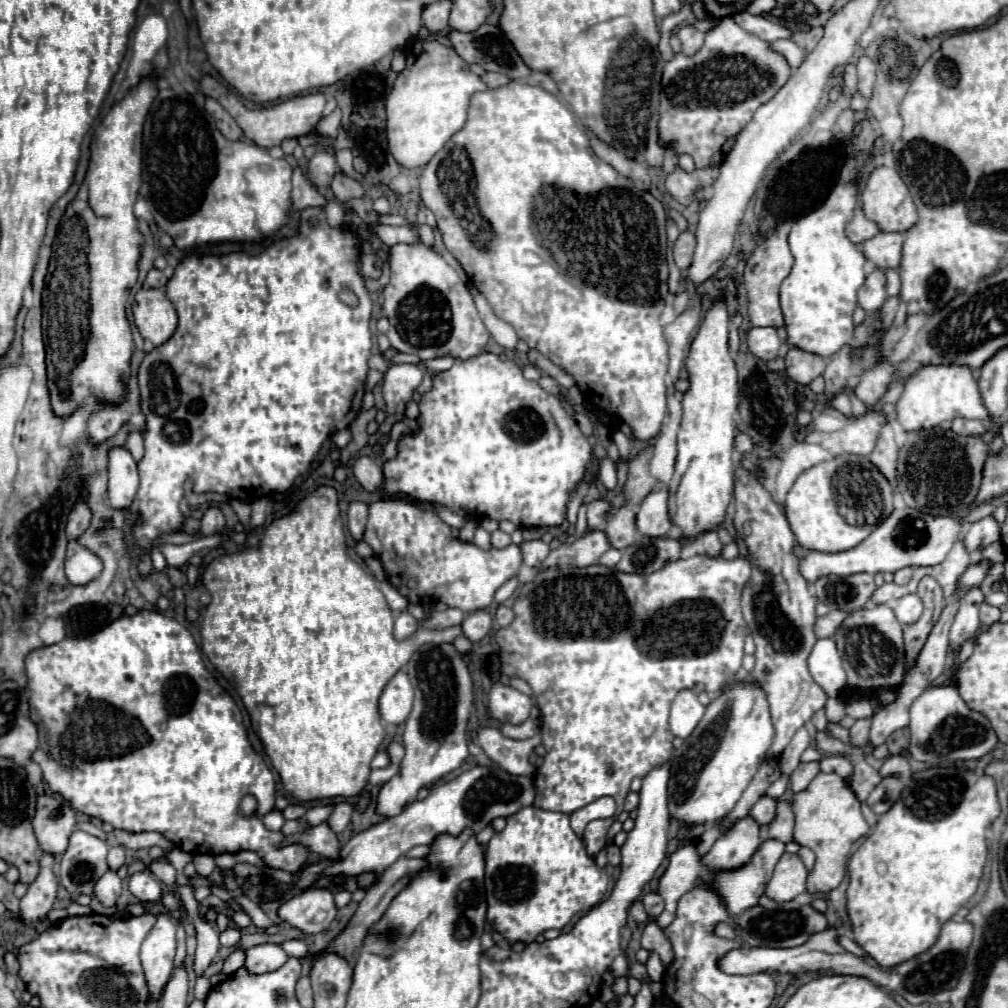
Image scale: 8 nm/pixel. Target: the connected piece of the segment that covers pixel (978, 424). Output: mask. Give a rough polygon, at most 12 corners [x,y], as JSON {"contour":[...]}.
{"contour":[[952,420],[952,430],[964,436],[986,432],[982,420]]}

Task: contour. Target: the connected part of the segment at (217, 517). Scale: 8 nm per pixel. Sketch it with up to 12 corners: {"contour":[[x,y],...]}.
{"contour":[[218,508],[206,510],[200,526],[204,536],[224,530],[224,516]]}

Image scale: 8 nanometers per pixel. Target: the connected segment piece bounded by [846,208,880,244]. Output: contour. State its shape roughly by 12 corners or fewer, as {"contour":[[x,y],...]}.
{"contour":[[856,208],[846,236],[854,244],[876,236],[880,230]]}

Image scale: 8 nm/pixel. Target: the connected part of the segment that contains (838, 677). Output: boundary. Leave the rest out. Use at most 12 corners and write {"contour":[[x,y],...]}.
{"contour":[[832,638],[818,640],[808,656],[814,682],[838,696],[848,686]]}

